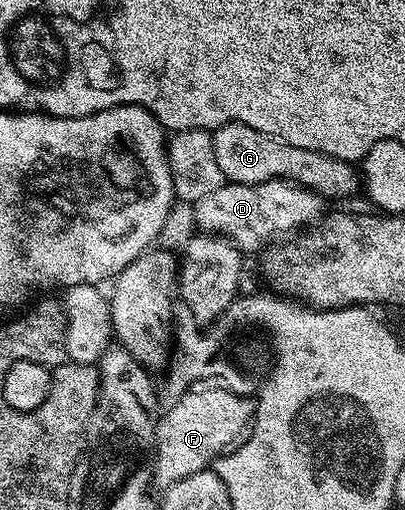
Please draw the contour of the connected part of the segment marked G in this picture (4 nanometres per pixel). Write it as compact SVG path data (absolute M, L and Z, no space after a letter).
M231 121L212 130L215 159L226 182L235 185L258 185L264 181L292 181L309 189L322 199L349 197L359 189L359 169L354 162L335 159L319 151L291 147L277 137L255 131L251 127Z

